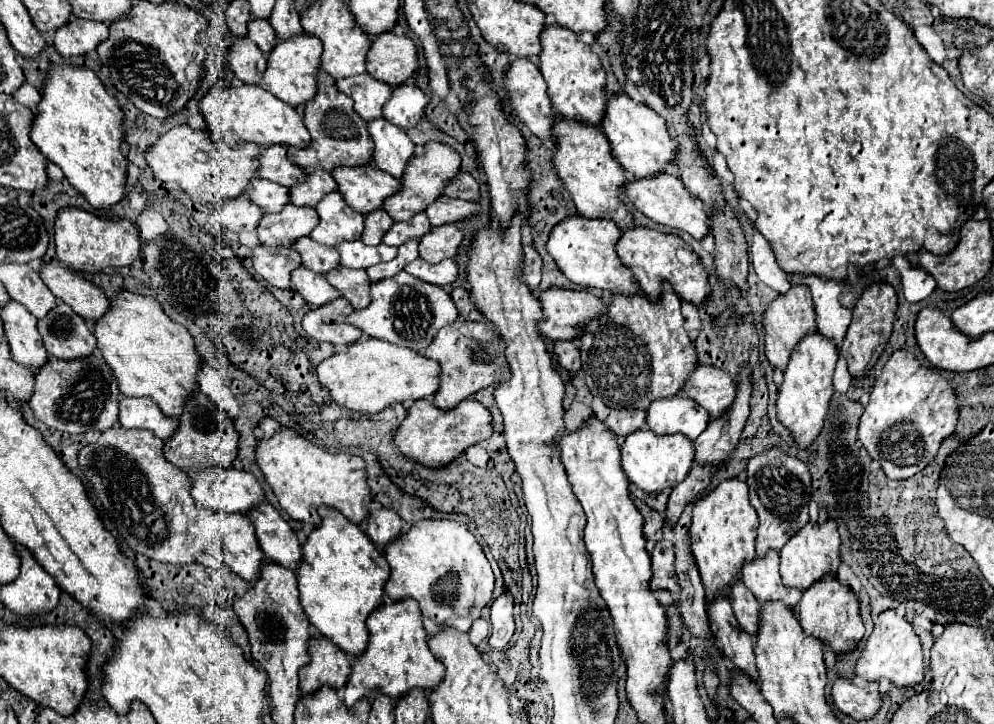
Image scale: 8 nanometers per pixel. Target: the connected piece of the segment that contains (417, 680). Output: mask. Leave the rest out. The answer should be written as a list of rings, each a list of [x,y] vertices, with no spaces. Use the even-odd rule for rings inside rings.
[[[402,600],[400,604],[380,606],[376,612],[370,614],[368,628],[368,650],[354,660],[350,680],[342,692],[348,708],[352,708],[358,700],[368,698],[376,690],[382,690],[382,694],[390,696],[392,700],[398,700],[412,688],[432,690],[444,680],[444,666],[428,648],[428,638],[422,628],[422,614],[414,600]]]

